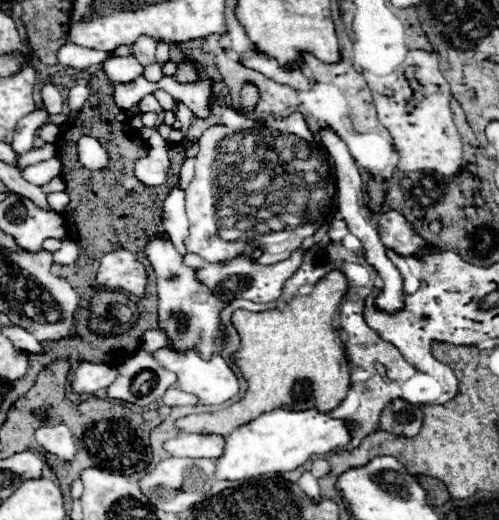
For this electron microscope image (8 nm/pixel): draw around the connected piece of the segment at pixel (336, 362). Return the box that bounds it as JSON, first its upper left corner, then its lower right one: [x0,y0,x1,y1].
[175,270,351,436]

